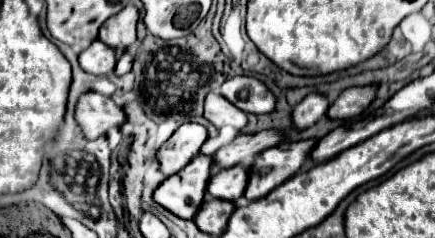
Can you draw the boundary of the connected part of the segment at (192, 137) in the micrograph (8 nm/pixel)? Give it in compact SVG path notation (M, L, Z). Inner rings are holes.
M199 123L181 125L173 133L173 137L159 149L161 171L167 177L181 171L199 153L205 141L207 141L207 129L203 125Z

